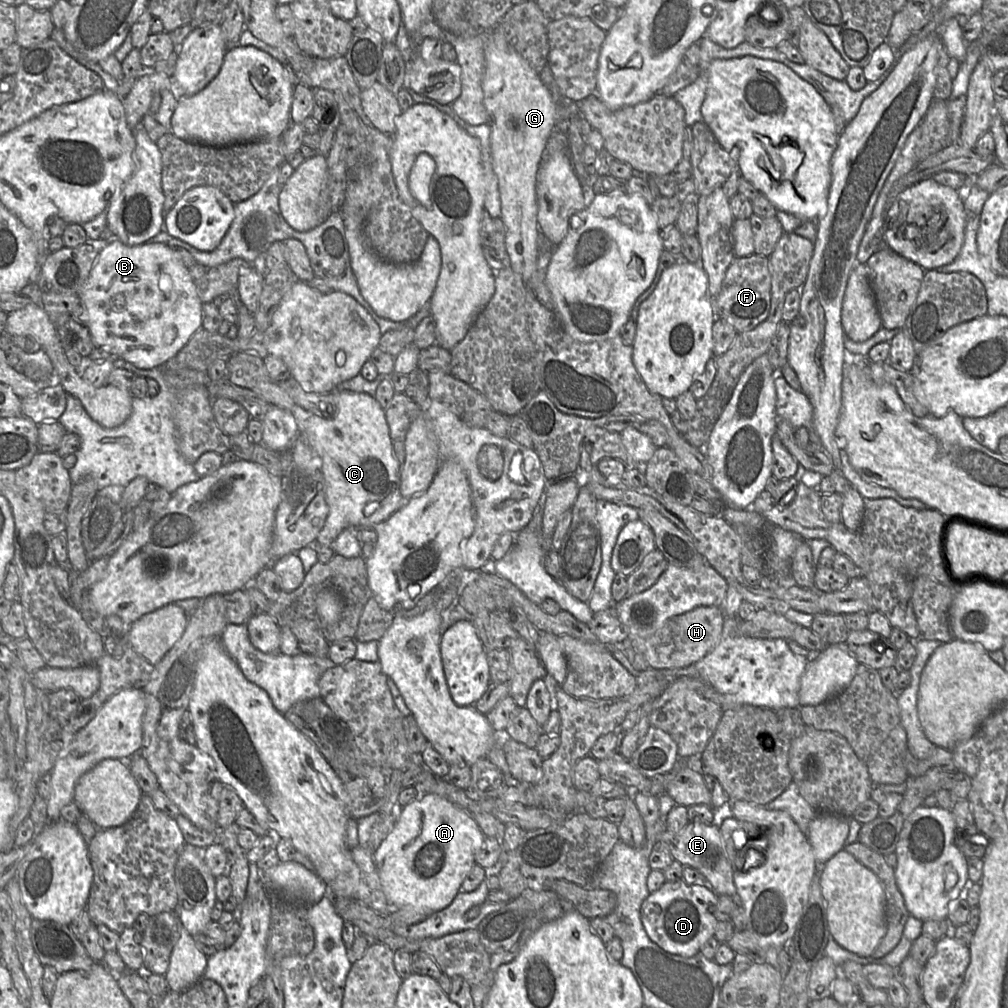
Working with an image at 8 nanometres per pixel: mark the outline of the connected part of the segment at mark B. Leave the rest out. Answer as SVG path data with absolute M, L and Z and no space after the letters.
M112 239L99 251L98 258L90 271L88 279L79 291L79 298L81 304L86 309L90 334L96 347L111 347L119 354L120 359L141 369L163 367L164 364L173 358L186 345L190 338L202 328L204 304L198 296L195 282L189 273L188 267L185 266L178 253L173 248L163 243L146 242L141 245L131 246L124 244L118 239Z

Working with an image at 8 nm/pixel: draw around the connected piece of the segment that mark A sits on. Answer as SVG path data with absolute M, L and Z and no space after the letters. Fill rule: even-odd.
M425 794L421 799L416 799L409 804L403 806L398 812L398 818L395 822L393 829L384 838L381 844L374 852L374 862L376 864L378 876L380 879L381 887L384 895L390 905L391 909L401 909L404 907L412 907L420 914L430 916L431 914L438 912L447 907L458 894L461 889L461 885L464 879L467 877L472 867L476 863L475 856L481 849L485 840L485 836L476 824L474 818L463 808L457 806L454 803L449 802L445 798L440 797L436 794Z

